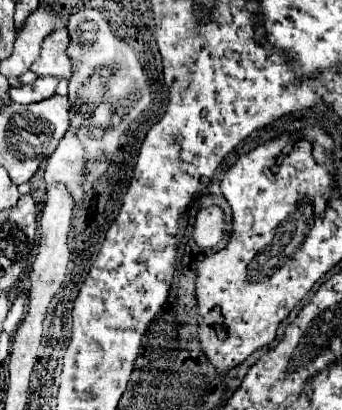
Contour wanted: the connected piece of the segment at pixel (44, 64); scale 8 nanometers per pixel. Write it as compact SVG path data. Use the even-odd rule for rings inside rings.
M66 27L54 29L54 33L50 33L42 41L40 57L38 57L38 61L34 61L30 71L34 71L36 75L54 75L54 77L70 79L72 65L70 65L70 59L66 55L68 41L70 39L68 39Z

